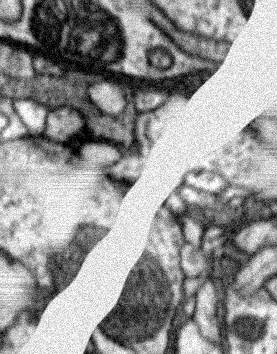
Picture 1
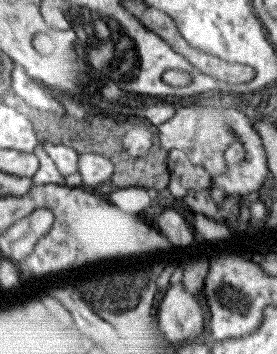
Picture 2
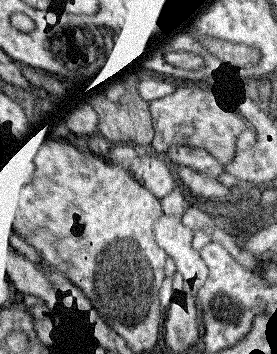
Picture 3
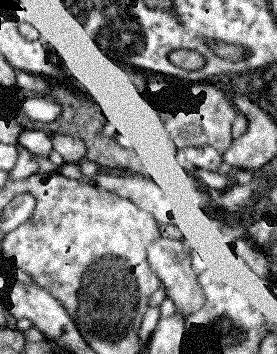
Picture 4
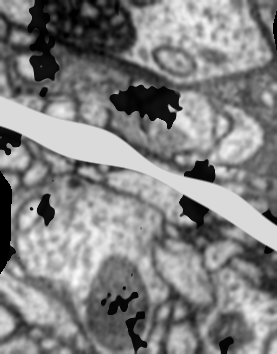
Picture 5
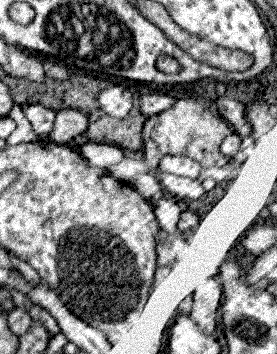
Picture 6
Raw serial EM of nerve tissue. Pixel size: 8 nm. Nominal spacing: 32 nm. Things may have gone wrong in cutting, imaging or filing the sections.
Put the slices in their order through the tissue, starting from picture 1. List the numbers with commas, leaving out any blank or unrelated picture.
1, 6, 2, 3, 4, 5

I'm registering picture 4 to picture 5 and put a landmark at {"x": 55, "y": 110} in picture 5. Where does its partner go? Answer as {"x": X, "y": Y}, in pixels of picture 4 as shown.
{"x": 28, "y": 140}

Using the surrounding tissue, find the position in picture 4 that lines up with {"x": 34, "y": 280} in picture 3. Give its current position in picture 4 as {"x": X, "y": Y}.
{"x": 25, "y": 305}

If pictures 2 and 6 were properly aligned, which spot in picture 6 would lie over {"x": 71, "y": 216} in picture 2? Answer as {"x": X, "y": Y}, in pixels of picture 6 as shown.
{"x": 40, "y": 171}

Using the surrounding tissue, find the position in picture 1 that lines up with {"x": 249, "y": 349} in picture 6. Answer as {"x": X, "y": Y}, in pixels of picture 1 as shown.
{"x": 245, "y": 346}

